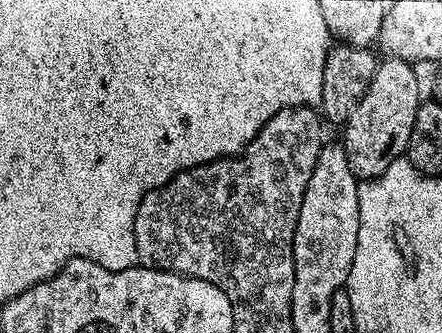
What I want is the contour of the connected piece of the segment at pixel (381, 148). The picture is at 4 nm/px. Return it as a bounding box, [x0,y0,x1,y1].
[341,58,421,178]

